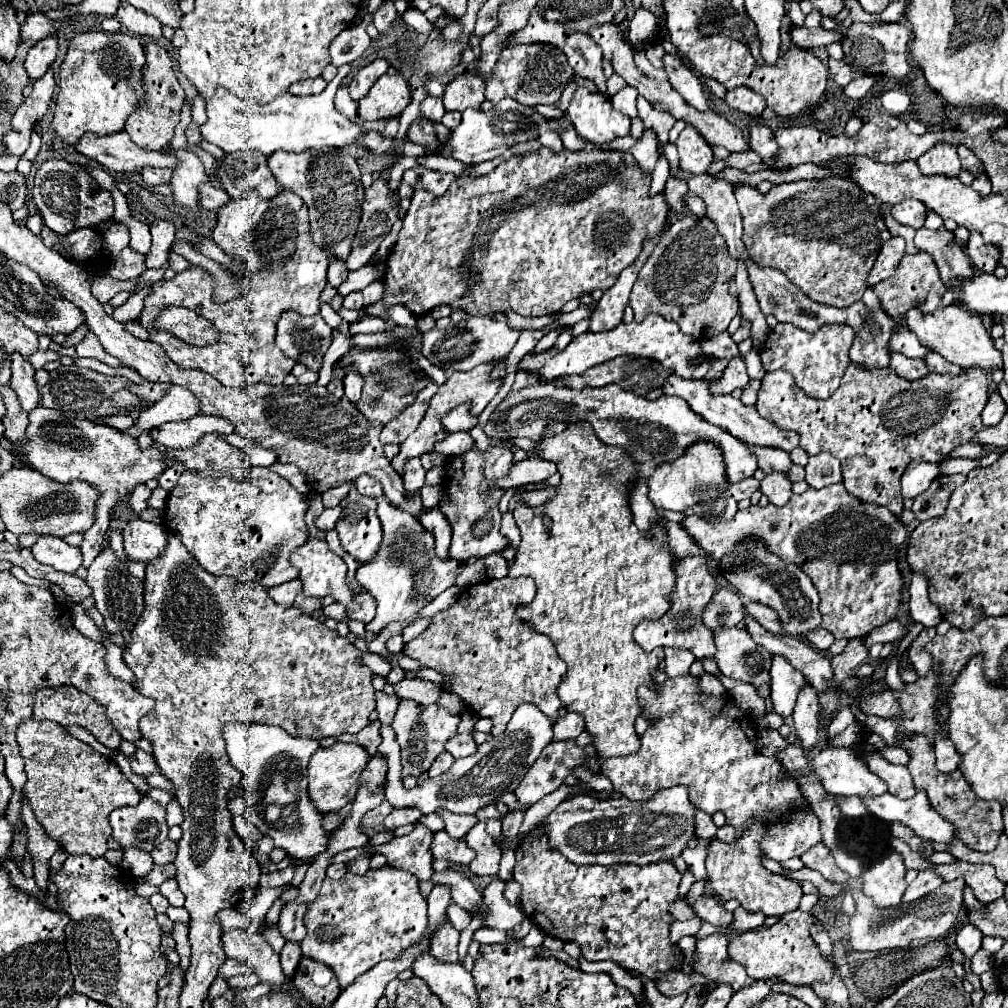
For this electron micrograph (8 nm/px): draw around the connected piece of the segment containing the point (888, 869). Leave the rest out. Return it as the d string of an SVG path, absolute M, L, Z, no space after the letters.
M889 851L863 873L863 893L869 895L879 909L897 907L907 889L905 871L903 857L897 851Z

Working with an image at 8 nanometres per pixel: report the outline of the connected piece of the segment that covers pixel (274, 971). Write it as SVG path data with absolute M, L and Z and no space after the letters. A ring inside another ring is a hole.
M231 929L221 935L221 941L225 955L241 963L249 963L253 971L261 977L261 983L283 987L285 975L279 965L279 955L271 949L261 933L251 935L243 929Z

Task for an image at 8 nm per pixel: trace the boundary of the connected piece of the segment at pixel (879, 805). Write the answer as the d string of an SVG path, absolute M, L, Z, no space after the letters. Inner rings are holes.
M917 791L911 799L899 799L891 793L883 793L877 797L861 797L867 811L887 823L901 821L911 827L919 837L933 839L939 843L949 843L955 833L953 825L945 821L927 801L925 791Z

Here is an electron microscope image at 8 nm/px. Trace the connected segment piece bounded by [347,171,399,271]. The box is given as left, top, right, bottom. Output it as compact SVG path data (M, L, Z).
M385 173L367 189L363 201L363 217L357 227L355 239L351 243L351 253L347 257L347 269L355 271L369 263L369 259L379 249L385 235L391 231L393 223L399 219L397 195L389 195Z

